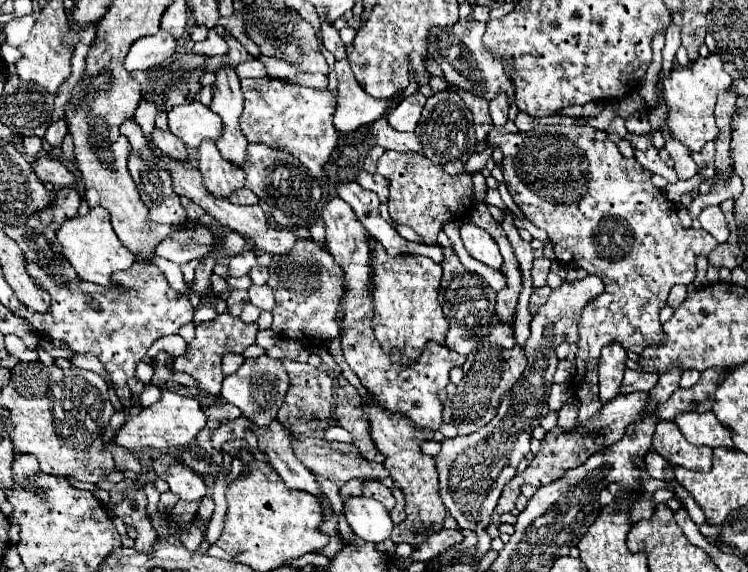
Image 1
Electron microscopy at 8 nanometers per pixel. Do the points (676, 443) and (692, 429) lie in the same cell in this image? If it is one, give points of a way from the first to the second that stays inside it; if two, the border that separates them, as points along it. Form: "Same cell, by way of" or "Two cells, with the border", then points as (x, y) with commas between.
Two cells, with the border (674, 421), (690, 444), (706, 445), (713, 449)

